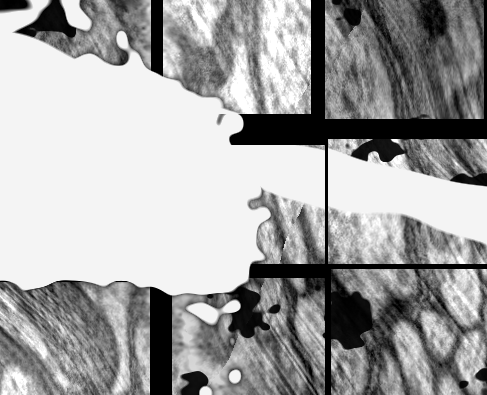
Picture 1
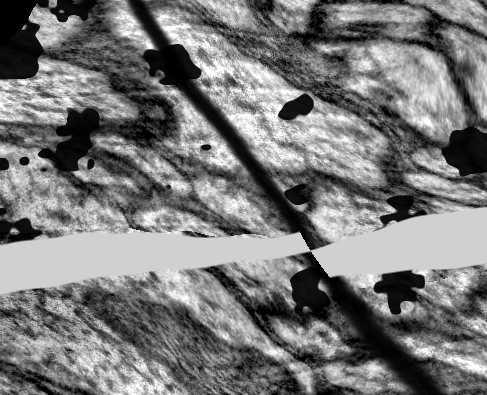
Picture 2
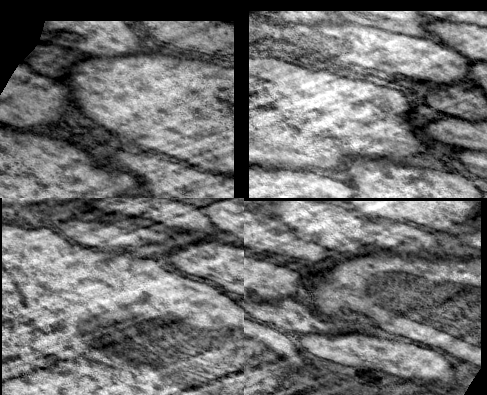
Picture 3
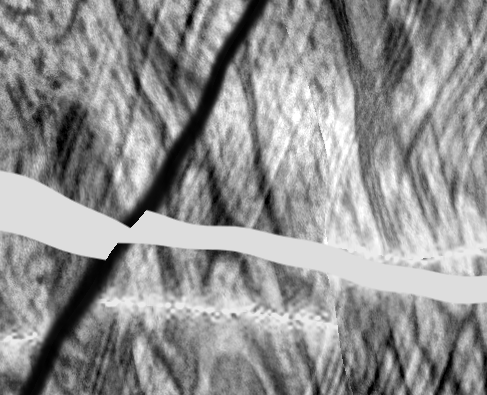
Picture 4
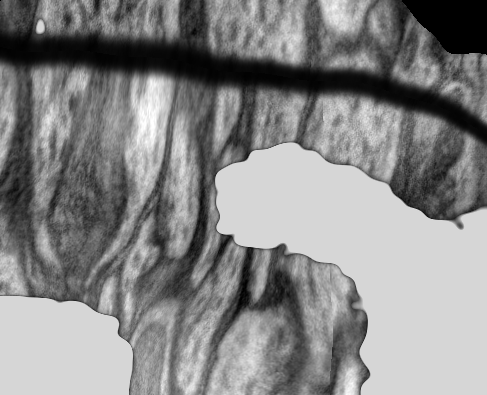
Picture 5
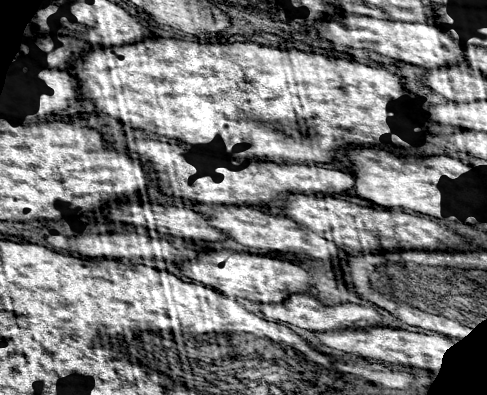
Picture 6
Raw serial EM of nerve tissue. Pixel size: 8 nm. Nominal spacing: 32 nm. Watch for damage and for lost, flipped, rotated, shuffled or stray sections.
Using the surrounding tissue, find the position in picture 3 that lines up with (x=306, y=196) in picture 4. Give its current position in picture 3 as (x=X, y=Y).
(x=294, y=131)

